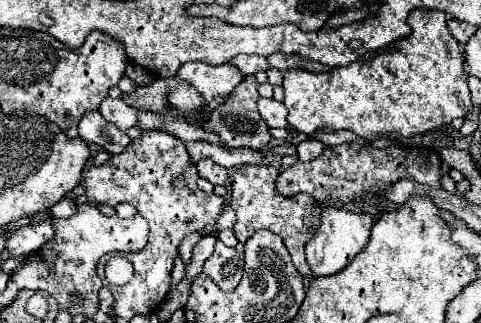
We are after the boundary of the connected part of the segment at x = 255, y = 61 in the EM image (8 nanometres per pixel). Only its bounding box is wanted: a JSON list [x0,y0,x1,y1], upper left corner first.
[229,55,267,75]

